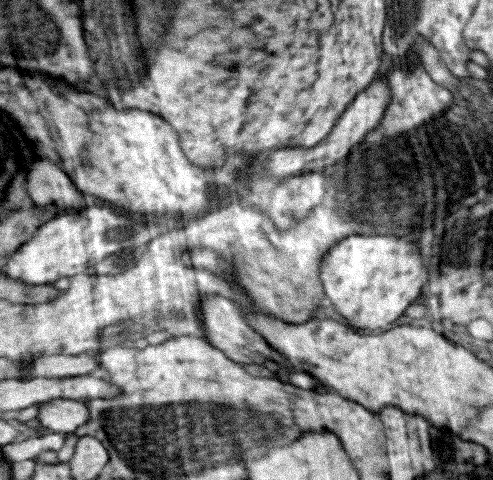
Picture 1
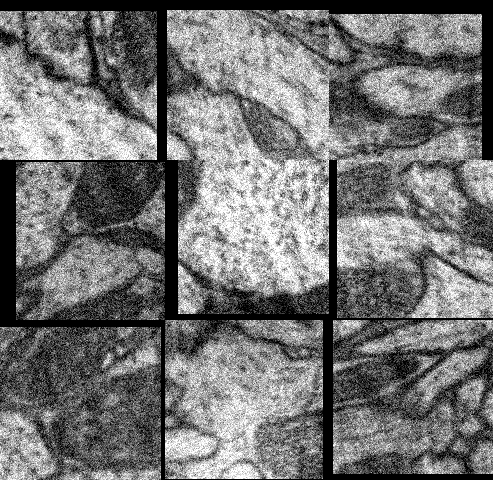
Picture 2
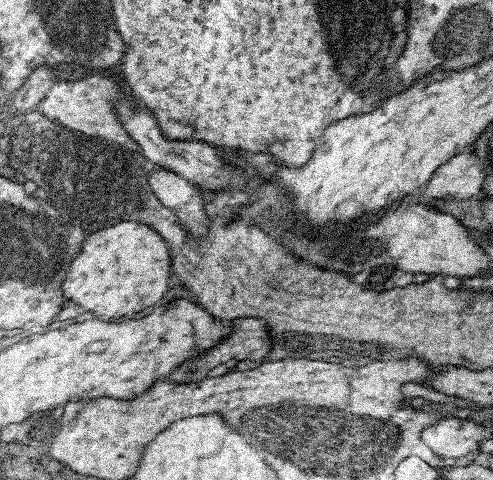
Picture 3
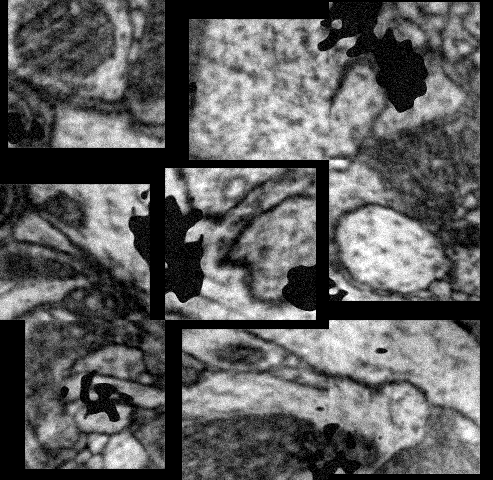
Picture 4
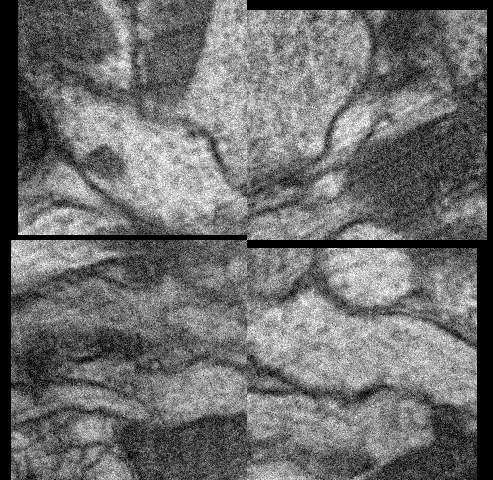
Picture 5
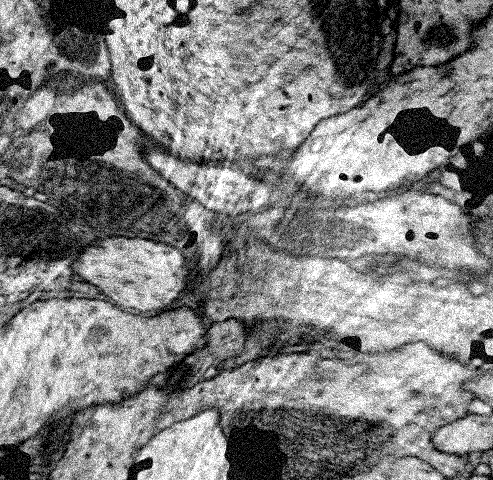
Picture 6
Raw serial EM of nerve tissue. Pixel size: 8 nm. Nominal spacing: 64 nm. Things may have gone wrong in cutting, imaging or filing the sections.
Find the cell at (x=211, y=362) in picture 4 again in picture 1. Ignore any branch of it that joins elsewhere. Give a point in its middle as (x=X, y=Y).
(x=227, y=331)

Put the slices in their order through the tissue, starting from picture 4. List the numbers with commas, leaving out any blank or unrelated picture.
4, 5, 1, 3, 6, 2

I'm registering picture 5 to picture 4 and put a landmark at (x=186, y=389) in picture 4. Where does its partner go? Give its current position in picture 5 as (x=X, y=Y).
(x=179, y=387)

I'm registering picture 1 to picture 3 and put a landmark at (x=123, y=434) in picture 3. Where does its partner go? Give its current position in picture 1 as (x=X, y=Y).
(x=377, y=448)

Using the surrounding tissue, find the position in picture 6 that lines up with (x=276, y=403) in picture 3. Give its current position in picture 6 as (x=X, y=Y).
(x=253, y=407)

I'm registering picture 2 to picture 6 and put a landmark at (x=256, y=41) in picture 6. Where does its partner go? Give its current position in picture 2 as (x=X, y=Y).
(x=238, y=194)

